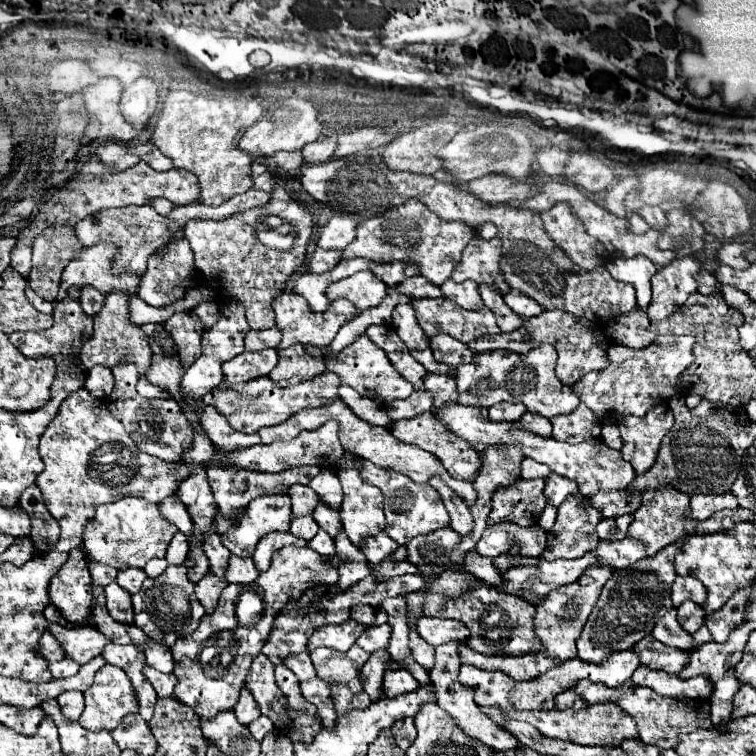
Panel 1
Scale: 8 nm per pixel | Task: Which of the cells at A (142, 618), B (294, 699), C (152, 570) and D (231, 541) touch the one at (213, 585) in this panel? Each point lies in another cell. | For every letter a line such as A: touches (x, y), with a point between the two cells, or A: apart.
A: touches (198, 599)
B: apart
C: apart
D: apart

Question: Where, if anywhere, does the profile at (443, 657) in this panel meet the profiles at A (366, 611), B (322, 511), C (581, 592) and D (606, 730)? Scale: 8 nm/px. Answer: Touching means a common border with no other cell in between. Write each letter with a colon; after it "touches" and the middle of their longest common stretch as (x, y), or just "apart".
A: apart
B: apart
C: touches (457, 654)
D: touches (489, 717)

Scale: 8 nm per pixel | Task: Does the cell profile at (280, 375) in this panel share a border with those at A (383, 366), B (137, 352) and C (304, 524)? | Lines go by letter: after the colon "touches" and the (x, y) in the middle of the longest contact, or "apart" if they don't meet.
A: touches (324, 362)
B: apart
C: apart

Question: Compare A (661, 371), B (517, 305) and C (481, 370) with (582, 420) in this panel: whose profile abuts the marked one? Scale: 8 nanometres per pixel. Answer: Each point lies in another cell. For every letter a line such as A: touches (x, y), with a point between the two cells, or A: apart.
A: touches (592, 411)
B: apart
C: touches (566, 413)

